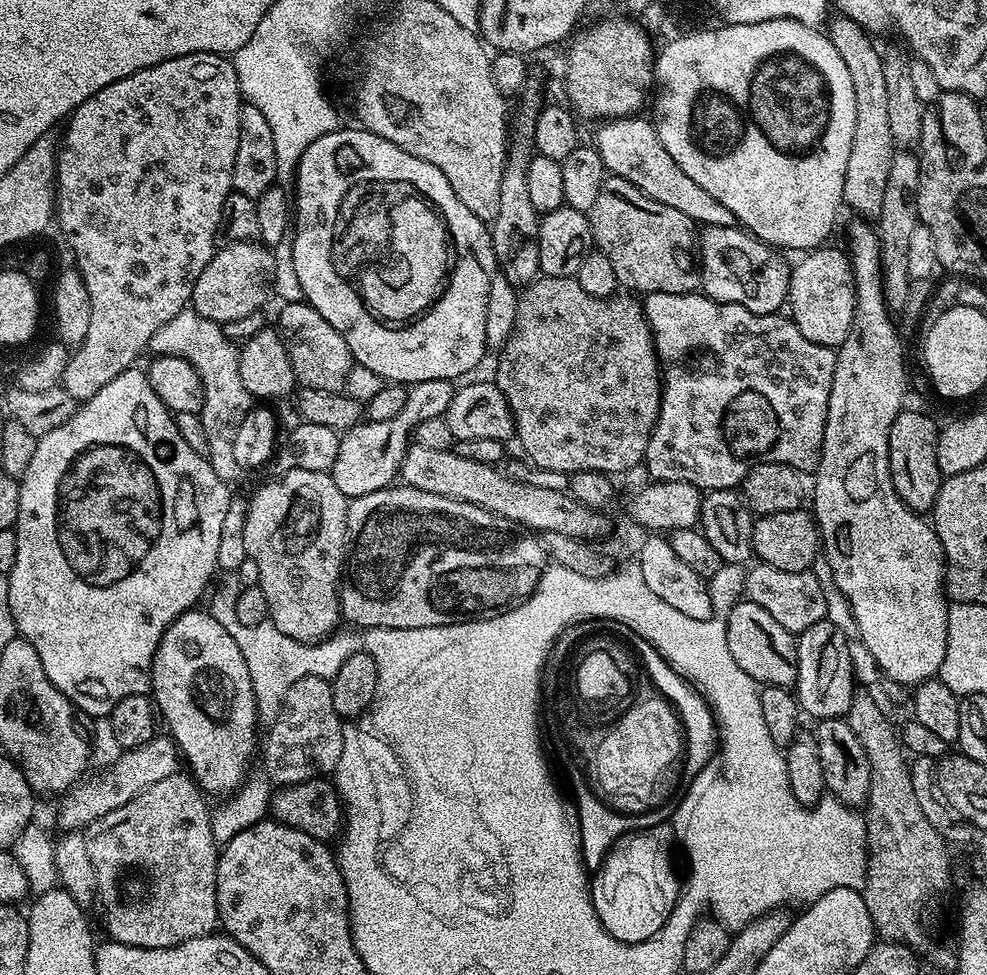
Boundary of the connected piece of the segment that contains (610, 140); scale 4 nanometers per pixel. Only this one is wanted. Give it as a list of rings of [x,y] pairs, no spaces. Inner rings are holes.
[[[639,115],[620,116],[616,120],[606,120],[599,125],[596,132],[594,147],[598,154],[602,154],[602,162],[605,169],[611,175],[620,176],[626,182],[638,186],[642,194],[654,198],[656,202],[662,202],[662,206],[674,206],[674,210],[682,210],[686,218],[695,220],[700,226],[726,226],[727,228],[737,227],[734,214],[718,202],[718,198],[706,194],[694,178],[689,178],[683,172],[682,166],[670,158],[670,153],[666,151],[666,146],[656,133],[655,123],[651,119],[640,120]]]

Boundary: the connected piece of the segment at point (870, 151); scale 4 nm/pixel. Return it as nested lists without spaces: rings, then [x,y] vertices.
[[[843,14],[831,17],[826,35],[834,42],[834,50],[838,50],[842,62],[846,62],[846,70],[850,70],[850,78],[854,82],[855,130],[847,162],[846,182],[843,183],[845,205],[862,214],[876,216],[881,210],[890,162],[896,151],[895,140],[890,134],[889,104],[886,99],[882,52],[880,48],[876,49],[872,45],[873,37],[866,34],[858,22]]]

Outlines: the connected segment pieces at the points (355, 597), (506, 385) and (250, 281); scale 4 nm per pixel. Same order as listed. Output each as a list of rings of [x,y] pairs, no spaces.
[[[389,486],[374,490],[374,494],[362,494],[348,501],[348,547],[346,571],[340,582],[340,615],[345,621],[357,624],[360,630],[370,628],[421,628],[422,626],[446,626],[461,624],[463,620],[493,620],[516,608],[531,596],[546,567],[545,545],[535,535],[521,530],[506,518],[495,516],[468,502],[442,498],[438,494],[426,494],[407,486]]]
[[[545,276],[532,281],[519,293],[518,318],[514,318],[514,330],[510,338],[499,349],[500,361],[496,364],[496,383],[502,390],[506,402],[512,411],[515,443],[520,443],[520,448],[540,468],[548,472],[628,472],[637,463],[643,461],[646,446],[650,442],[650,434],[656,425],[660,413],[660,394],[662,391],[662,367],[656,359],[658,353],[652,337],[651,326],[644,316],[643,303],[635,295],[617,294],[607,300],[599,300],[597,296],[586,294],[575,276]]]
[[[237,240],[225,245],[225,248],[224,245],[217,247],[202,274],[198,274],[190,301],[195,311],[219,325],[263,309],[272,292],[272,279],[276,276],[276,260],[272,257],[271,247],[252,240]]]

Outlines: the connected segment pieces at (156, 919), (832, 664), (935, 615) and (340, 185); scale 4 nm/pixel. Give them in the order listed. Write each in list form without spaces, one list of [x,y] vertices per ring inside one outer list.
[[[177,774],[166,778],[162,782],[154,782],[142,794],[138,794],[126,806],[118,806],[118,810],[110,810],[93,824],[89,824],[84,832],[84,845],[90,854],[90,862],[94,862],[96,871],[96,892],[100,896],[100,904],[108,915],[108,933],[111,939],[119,944],[129,944],[139,948],[169,948],[178,946],[182,942],[190,942],[190,938],[207,936],[217,927],[220,915],[216,905],[216,857],[218,855],[218,842],[212,833],[212,812],[206,801],[205,793],[199,784],[188,774]]]
[[[828,619],[819,620],[814,626],[810,626],[806,630],[802,630],[796,636],[796,683],[794,685],[794,695],[797,704],[800,706],[801,713],[805,717],[813,716],[813,721],[819,722],[822,720],[838,720],[844,718],[850,710],[852,695],[858,690],[858,681],[853,676],[851,650],[849,648],[850,640],[844,636],[842,630],[838,626],[834,626]]]
[[[871,223],[852,224],[848,228],[848,244],[846,251],[852,262],[852,273],[856,276],[856,309],[854,310],[854,322],[850,326],[850,334],[846,342],[842,342],[836,352],[836,369],[830,388],[830,402],[826,414],[826,430],[822,442],[822,454],[820,464],[814,470],[816,485],[810,488],[810,505],[814,513],[817,528],[820,529],[822,541],[822,556],[828,560],[830,574],[838,591],[848,599],[849,608],[853,614],[853,620],[857,624],[857,637],[859,643],[864,644],[867,651],[873,655],[874,662],[880,668],[881,673],[889,681],[899,686],[915,686],[924,680],[933,679],[939,673],[942,666],[942,658],[946,648],[946,622],[948,621],[949,599],[944,586],[944,551],[940,545],[940,539],[931,523],[921,513],[913,512],[906,507],[902,498],[894,490],[894,482],[890,474],[890,462],[888,461],[888,439],[890,438],[890,426],[894,426],[894,418],[905,407],[904,395],[908,392],[908,372],[904,369],[904,344],[900,341],[900,332],[892,321],[893,313],[888,306],[888,300],[884,296],[884,274],[880,264],[880,238]]]
[[[341,126],[335,132],[318,138],[318,142],[310,142],[296,168],[294,231],[290,236],[290,244],[292,240],[292,272],[304,291],[303,299],[311,304],[318,314],[322,314],[323,318],[330,322],[330,326],[341,332],[346,345],[352,351],[353,361],[374,370],[385,382],[392,383],[393,380],[396,384],[411,386],[418,382],[430,382],[434,378],[459,381],[464,378],[459,376],[464,376],[479,366],[480,359],[488,348],[486,298],[498,268],[489,225],[478,219],[470,210],[470,206],[466,206],[466,202],[462,202],[462,198],[454,194],[454,186],[450,186],[446,174],[442,174],[438,166],[394,146],[394,142],[386,142],[386,138],[368,132],[362,126],[355,127]]]

